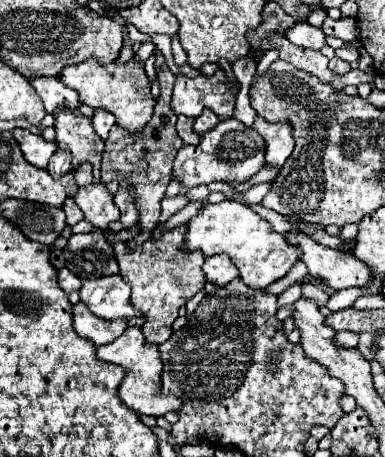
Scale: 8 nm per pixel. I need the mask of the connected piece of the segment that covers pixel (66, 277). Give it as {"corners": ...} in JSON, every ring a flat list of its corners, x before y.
{"corners":[[60,268,58,270,58,284,66,290,66,292,72,292,72,290,78,290,82,280,78,276,74,276,68,268]]}

